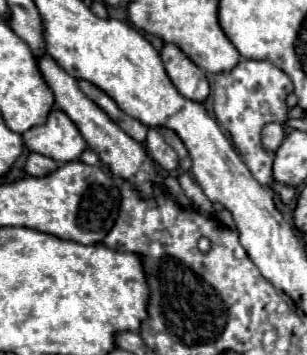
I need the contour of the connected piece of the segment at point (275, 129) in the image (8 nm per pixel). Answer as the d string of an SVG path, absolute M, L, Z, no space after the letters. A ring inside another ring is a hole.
M268 123L262 129L262 143L268 151L276 151L284 139L284 127L280 123Z

